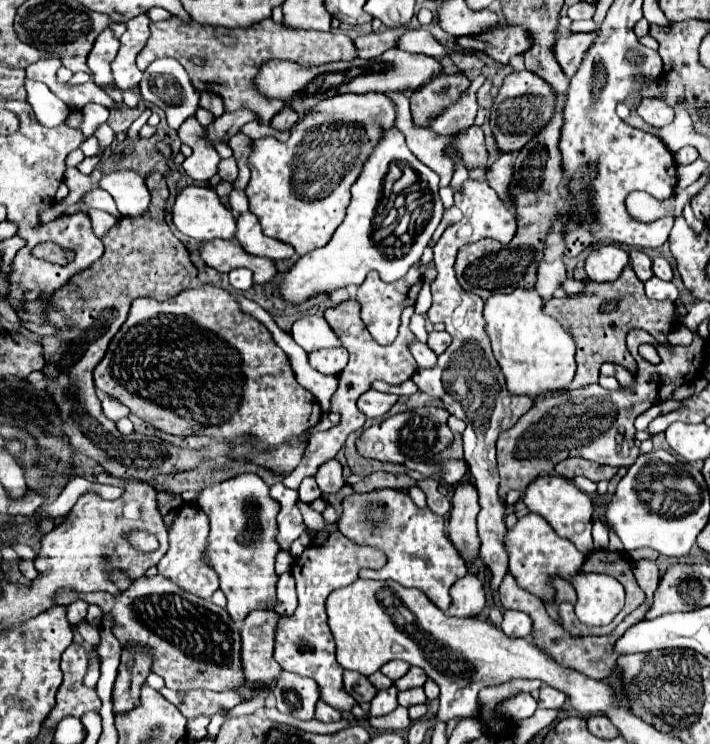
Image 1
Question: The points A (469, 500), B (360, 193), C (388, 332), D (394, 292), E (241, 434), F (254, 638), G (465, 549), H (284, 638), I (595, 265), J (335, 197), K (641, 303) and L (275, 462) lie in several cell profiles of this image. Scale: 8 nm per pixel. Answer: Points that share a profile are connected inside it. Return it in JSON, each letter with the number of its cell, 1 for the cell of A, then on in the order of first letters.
{"A":1,"B":2,"C":3,"D":3,"E":4,"F":5,"G":1,"H":6,"I":7,"J":8,"K":9,"L":4}

